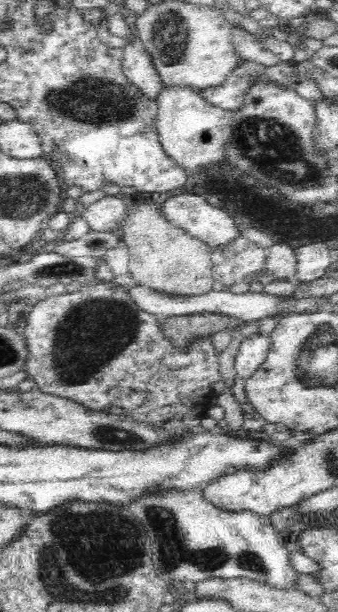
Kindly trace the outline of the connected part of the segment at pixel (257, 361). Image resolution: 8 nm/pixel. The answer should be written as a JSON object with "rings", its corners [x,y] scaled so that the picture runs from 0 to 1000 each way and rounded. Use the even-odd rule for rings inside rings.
{"rings":[[[757,544],[743,552],[725,552],[707,564],[695,585],[695,605],[704,616],[725,623],[778,598],[799,572],[799,549]]]}

